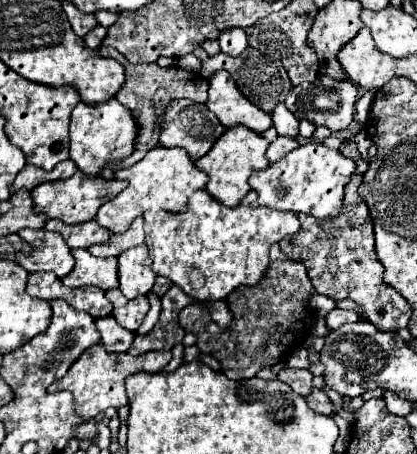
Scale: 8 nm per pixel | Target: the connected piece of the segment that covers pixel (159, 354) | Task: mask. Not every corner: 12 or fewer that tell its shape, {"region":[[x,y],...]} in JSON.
{"region":[[89,347],[49,387],[71,391],[91,421],[127,405],[125,377],[159,373],[171,351],[107,353]]}

